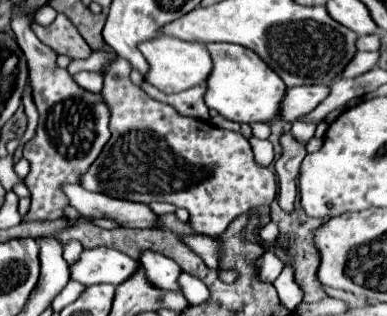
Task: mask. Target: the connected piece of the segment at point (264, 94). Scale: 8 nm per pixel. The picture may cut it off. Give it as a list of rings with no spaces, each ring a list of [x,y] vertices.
[[[208,43],[206,45],[212,57],[212,71],[206,79],[206,93],[204,103],[208,109],[216,109],[222,117],[238,123],[252,123],[252,121],[270,121],[278,117],[278,103],[286,91],[286,85],[254,51],[234,45],[234,43]]]

